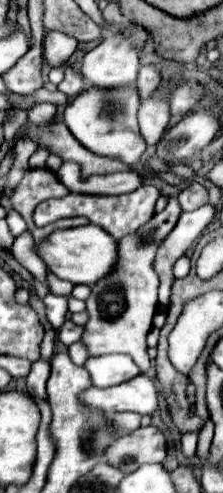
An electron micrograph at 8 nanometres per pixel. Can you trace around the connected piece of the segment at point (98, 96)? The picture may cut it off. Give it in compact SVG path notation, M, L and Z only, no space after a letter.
M136 83L116 87L116 89L100 89L100 87L86 87L80 95L76 95L64 109L64 121L74 133L74 137L92 153L104 157L118 157L128 165L140 161L142 153L146 151L144 137L140 135L138 127L138 113L140 107L140 93Z

